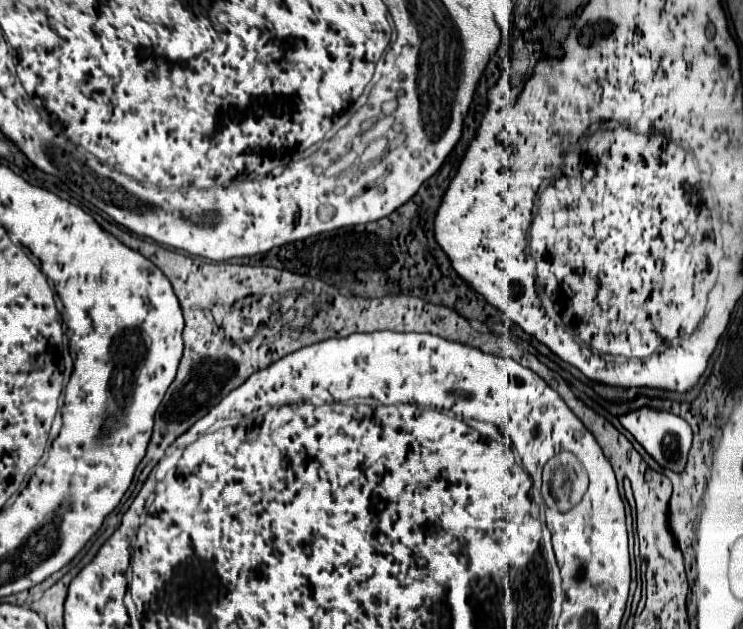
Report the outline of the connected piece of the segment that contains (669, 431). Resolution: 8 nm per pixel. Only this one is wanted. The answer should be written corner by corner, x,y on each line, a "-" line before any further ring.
641,409
635,413
627,413
627,415
619,417
619,421
663,469
683,473
685,463
687,463
687,455
691,449
691,441
693,441
693,431
687,421
683,421
681,417
677,417
673,413
653,411
653,409

